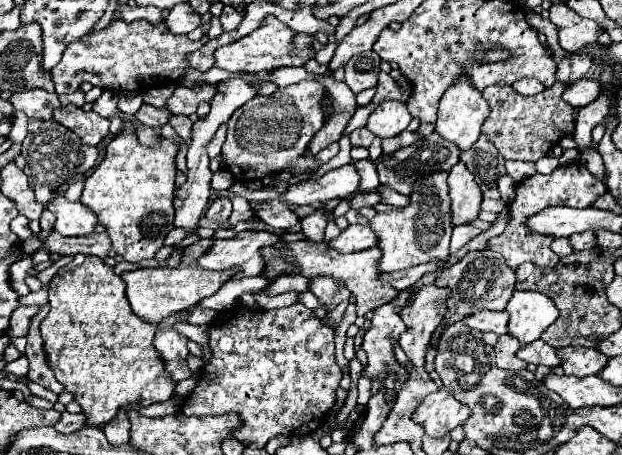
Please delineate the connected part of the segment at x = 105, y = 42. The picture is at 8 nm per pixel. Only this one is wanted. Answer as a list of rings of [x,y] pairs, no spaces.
[[[112,20],[100,32],[88,32],[76,42],[70,42],[62,60],[50,70],[58,94],[68,94],[80,88],[82,82],[122,92],[146,92],[152,86],[174,82],[182,78],[188,68],[186,54],[198,50],[202,42],[192,42],[188,36],[172,34],[166,24],[152,26],[148,20]]]

